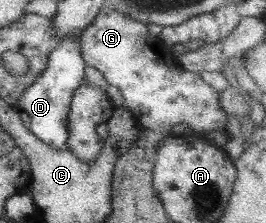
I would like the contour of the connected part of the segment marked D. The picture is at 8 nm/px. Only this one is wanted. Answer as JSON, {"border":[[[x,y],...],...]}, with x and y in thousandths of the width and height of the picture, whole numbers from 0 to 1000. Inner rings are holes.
{"border":[[[297,152],[233,166],[211,179],[207,211],[188,229],[173,309],[71,435],[64,507],[79,552],[147,632],[211,673],[241,668],[256,610],[252,511],[271,417],[312,368],[320,278],[301,242]]]}

